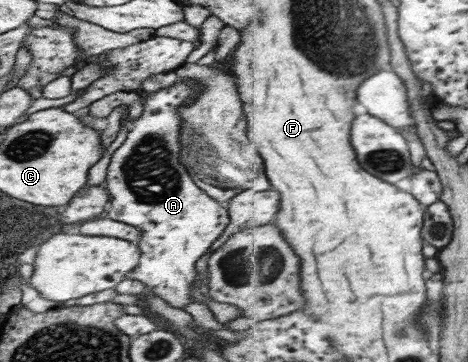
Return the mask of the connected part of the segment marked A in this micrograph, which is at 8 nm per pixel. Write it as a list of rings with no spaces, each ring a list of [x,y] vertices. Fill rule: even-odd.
[[[177,80],[174,85],[157,92],[145,92],[141,95],[142,111],[137,119],[128,121],[126,115],[123,124],[129,127],[125,140],[115,149],[106,168],[103,181],[104,189],[109,195],[110,207],[106,218],[137,227],[141,234],[133,241],[141,251],[142,259],[137,266],[129,270],[127,279],[141,281],[149,293],[159,297],[173,309],[183,309],[185,305],[195,303],[191,298],[191,285],[195,281],[195,261],[223,232],[228,222],[228,213],[222,205],[208,197],[203,190],[193,184],[189,175],[179,164],[179,108],[189,103],[195,96],[197,87],[193,81]]]

